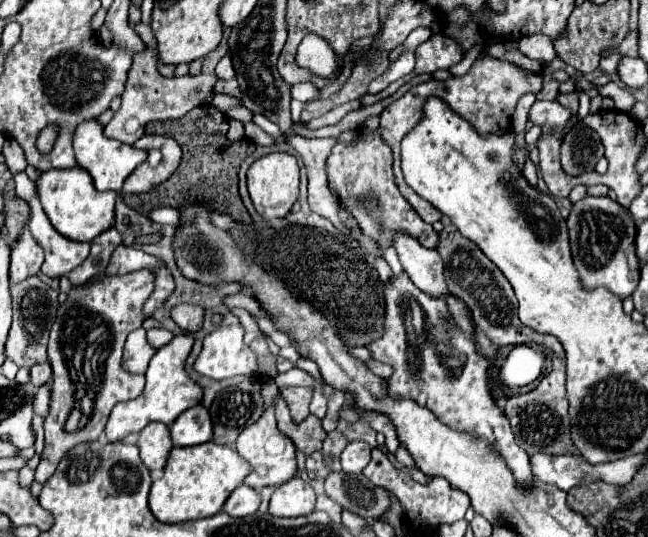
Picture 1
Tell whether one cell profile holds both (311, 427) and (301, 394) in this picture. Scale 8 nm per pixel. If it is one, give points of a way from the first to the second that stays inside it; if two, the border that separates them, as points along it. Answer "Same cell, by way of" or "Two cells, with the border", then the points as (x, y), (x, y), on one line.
Two cells, with the border (280, 396), (285, 400), (294, 422), (302, 423), (310, 414)

